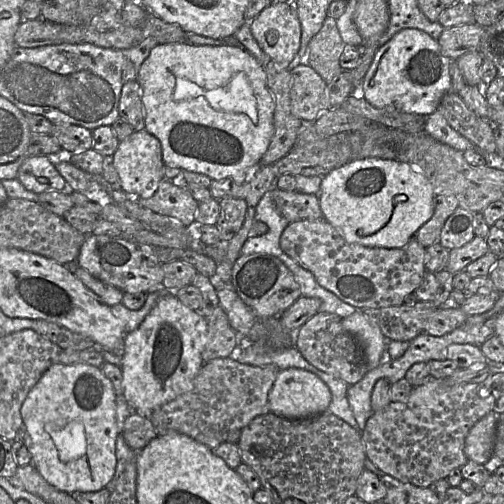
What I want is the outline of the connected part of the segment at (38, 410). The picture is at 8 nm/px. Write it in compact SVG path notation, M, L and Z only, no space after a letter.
M57 364L50 367L30 390L21 406L22 436L32 455L32 465L55 488L67 492L95 492L106 487L117 465L116 440L120 435L117 394L112 382L88 364Z

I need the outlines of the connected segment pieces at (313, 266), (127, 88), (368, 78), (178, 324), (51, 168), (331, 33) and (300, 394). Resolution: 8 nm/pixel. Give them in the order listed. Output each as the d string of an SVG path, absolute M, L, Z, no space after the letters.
M325 218L289 223L281 235L280 244L282 250L309 270L322 287L356 308L400 306L421 285L428 272L425 268L426 248L416 237L401 248L366 247L347 242Z
M137 80L126 81L119 99L119 119L130 124L135 131L145 128L142 88Z
M405 28L387 42L371 47L374 57L356 93L373 106L428 116L439 108L443 96L452 90L452 59L443 55L438 39L425 31Z
M175 293L159 299L138 328L125 336L124 351L121 356L122 397L140 415L147 415L155 408L189 392L200 369L204 365L202 352L207 341L207 321L197 311L183 304Z
M45 155L28 156L20 165L16 178L27 190L36 194L64 191L67 186L51 158Z
M327 17L307 46L307 64L329 83L343 71L339 59L345 45L336 19Z
M288 368L279 371L268 400L272 413L288 419L303 419L326 412L331 398L329 387L315 374L299 368Z

